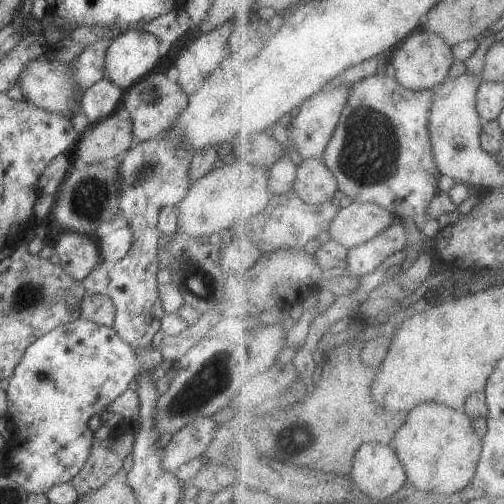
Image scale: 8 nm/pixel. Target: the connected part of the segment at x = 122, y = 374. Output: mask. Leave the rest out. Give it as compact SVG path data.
M82 318L62 324L38 337L25 350L8 382L6 392L9 407L6 417L12 424L13 433L2 450L5 452L2 462L4 474L28 494L46 494L54 485L70 482L90 454L94 432L88 427L88 420L94 414L100 415L106 411L106 406L128 388L136 375L150 369L154 371L162 360L160 349L150 346L145 351L135 351L113 327Z

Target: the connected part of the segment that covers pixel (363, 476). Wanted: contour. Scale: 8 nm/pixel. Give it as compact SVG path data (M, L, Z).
M368 442L362 446L356 468L350 476L362 492L376 500L390 498L408 482L408 472L398 452L380 442Z

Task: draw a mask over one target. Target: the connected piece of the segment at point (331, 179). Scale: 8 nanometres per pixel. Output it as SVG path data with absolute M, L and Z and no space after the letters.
M322 158L305 159L299 165L294 190L304 202L315 205L334 200L341 193L339 178Z

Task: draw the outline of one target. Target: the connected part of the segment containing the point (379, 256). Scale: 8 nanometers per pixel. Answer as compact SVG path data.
M396 216L395 223L371 241L354 247L349 254L347 275L360 277L374 272L386 258L406 249L408 228L404 219Z

